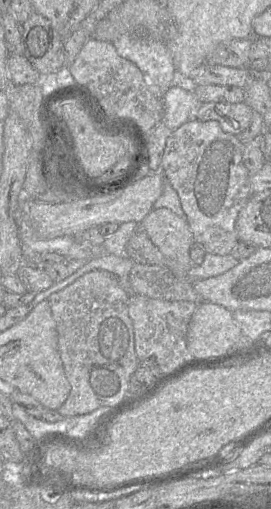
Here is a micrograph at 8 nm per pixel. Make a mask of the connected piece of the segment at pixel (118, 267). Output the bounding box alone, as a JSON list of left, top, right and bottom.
[48,254,136,298]

